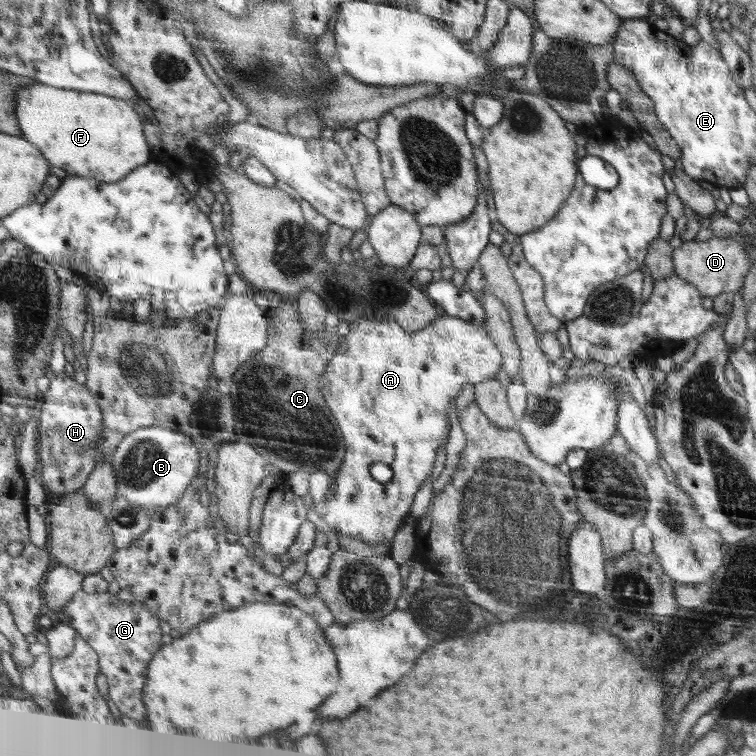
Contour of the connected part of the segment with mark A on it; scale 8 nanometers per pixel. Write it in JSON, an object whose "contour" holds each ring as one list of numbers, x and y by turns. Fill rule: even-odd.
{"contour":[[444,314,437,318,430,326,425,326,422,330,414,332,406,331,398,322,392,319,383,319,380,322,376,320,360,320,352,322,349,325,349,333,342,338,339,343,339,348,336,350,334,357,331,359,325,372,322,374,322,393,326,397,328,408,332,412,336,424,340,427,343,437,347,441,346,460,340,466,335,478,331,478,326,470,318,470,309,474,309,492,313,500,313,509,318,512,319,516,334,529,337,533,346,534,352,538,364,541,369,545,384,544,391,542,398,530,398,526,405,518,409,517,411,506,414,502,414,497,422,482,427,479,434,467,437,449,446,446,448,443,448,434,450,425,448,424,448,407,450,400,456,400,462,387,468,383,475,385,476,383,485,382,496,376,502,368,502,358,500,350,496,342,490,337,483,326,478,326,474,323,466,322,466,320,458,317,448,316],[375,462,384,462,393,470,392,479,386,484,378,482,370,475,370,466]]}

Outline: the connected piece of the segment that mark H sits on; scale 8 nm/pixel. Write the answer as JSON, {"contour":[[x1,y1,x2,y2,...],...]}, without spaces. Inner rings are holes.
{"contour":[[62,372,51,379,49,390,39,401,36,413,39,417,40,441,38,473,42,484,60,496,80,490,103,457,103,453,96,450,103,420,96,398,90,395,84,385]]}

